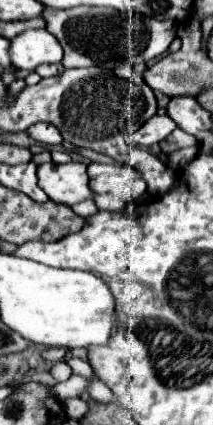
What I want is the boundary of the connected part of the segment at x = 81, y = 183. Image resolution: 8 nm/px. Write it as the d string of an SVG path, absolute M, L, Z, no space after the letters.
M80 162L42 164L38 166L38 182L48 198L58 204L74 206L94 198L92 188L88 186L86 166Z

